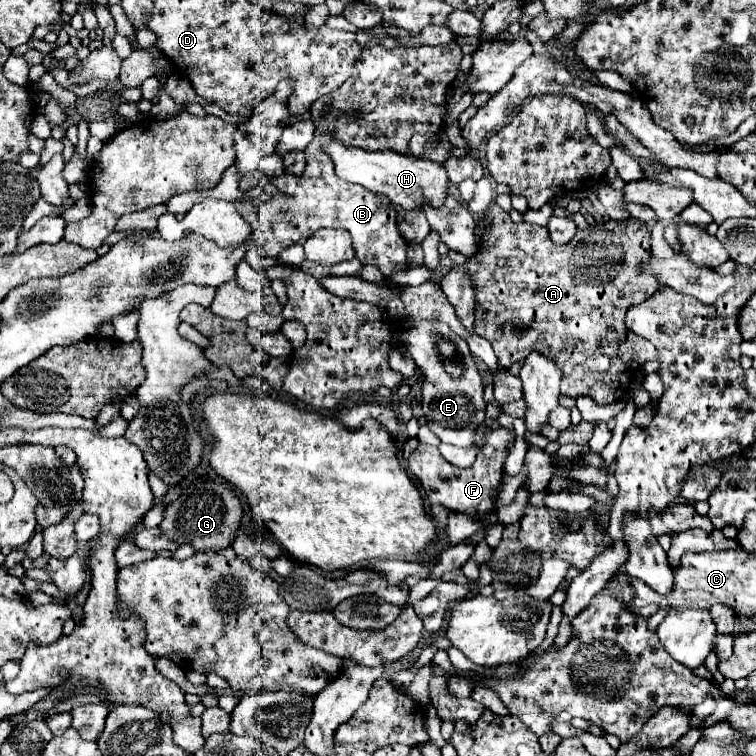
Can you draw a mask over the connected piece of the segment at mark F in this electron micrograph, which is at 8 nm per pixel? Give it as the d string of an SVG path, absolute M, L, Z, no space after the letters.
M497 429L493 431L493 435L487 439L487 443L479 449L479 455L473 463L473 467L469 469L459 469L455 465L451 465L449 461L445 461L439 453L437 447L431 445L419 445L407 459L409 471L411 475L425 485L425 493L429 503L439 503L451 511L457 513L465 513L469 517L475 517L477 521L487 519L493 509L497 507L497 499L501 493L501 479L503 479L503 467L505 467L505 459L507 453L513 445L513 435L507 429Z

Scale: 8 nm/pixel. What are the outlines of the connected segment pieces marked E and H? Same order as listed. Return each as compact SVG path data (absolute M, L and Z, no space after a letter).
M425 321L415 323L409 331L405 331L405 345L417 367L421 367L425 373L421 405L429 429L437 433L443 443L471 447L479 425L485 421L485 401L483 379L475 361L471 359L467 341L455 335L445 323Z
M331 141L329 145L325 145L325 153L329 153L329 157L335 163L337 175L363 185L365 189L377 193L377 195L385 195L389 197L389 201L393 205L401 205L407 211L417 211L423 209L425 203L431 207L441 207L447 199L447 195L451 193L449 187L449 179L447 179L447 171L441 163L429 161L429 159L415 159L415 157L405 157L393 151L363 151L363 149L349 149L345 145L341 145L339 141Z

